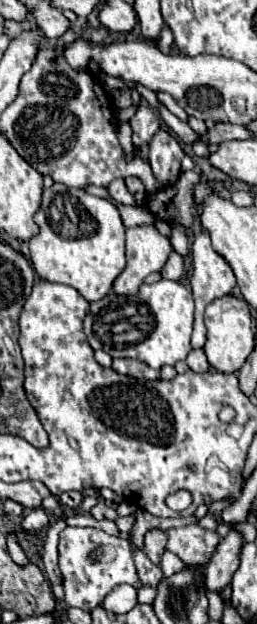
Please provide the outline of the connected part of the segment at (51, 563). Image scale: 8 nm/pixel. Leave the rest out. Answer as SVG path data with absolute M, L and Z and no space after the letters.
M59 518L56 520L56 523L49 528L47 533L42 560L45 575L51 585L62 583L62 575L58 565L58 542L60 531L66 526L64 518Z

